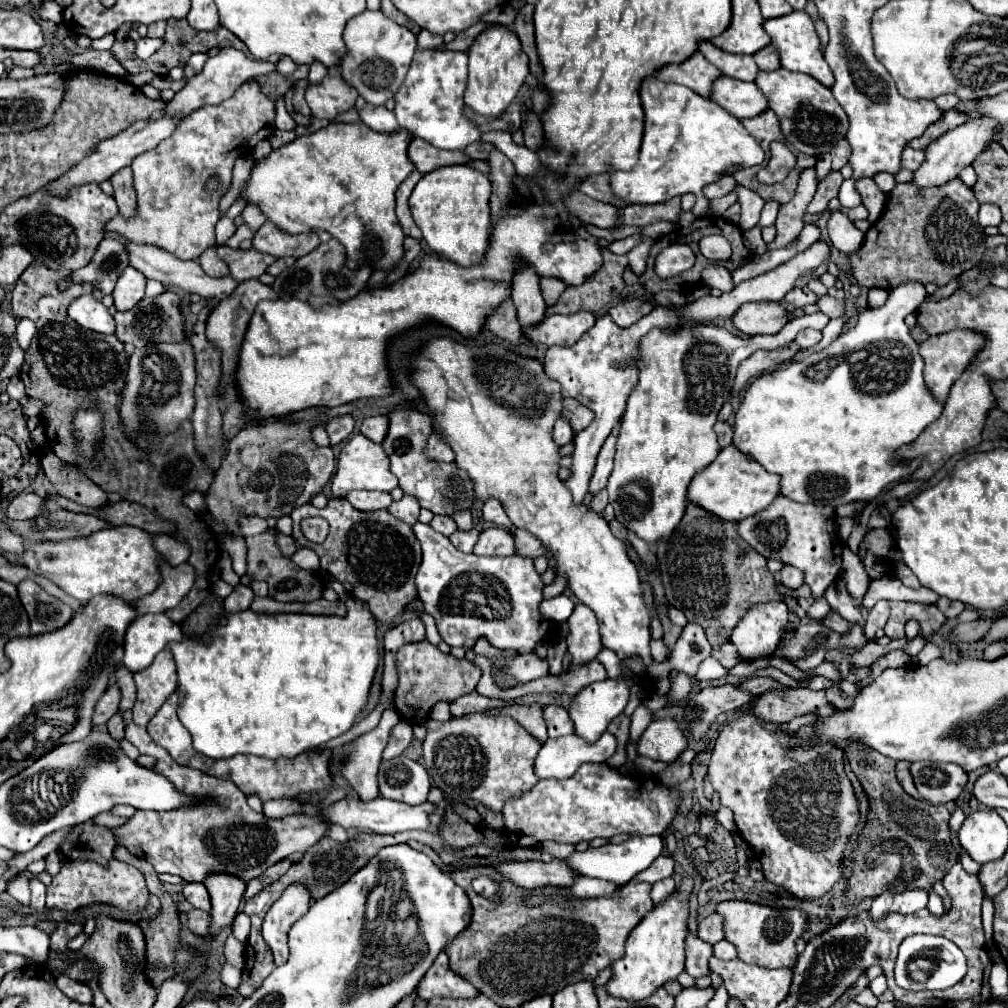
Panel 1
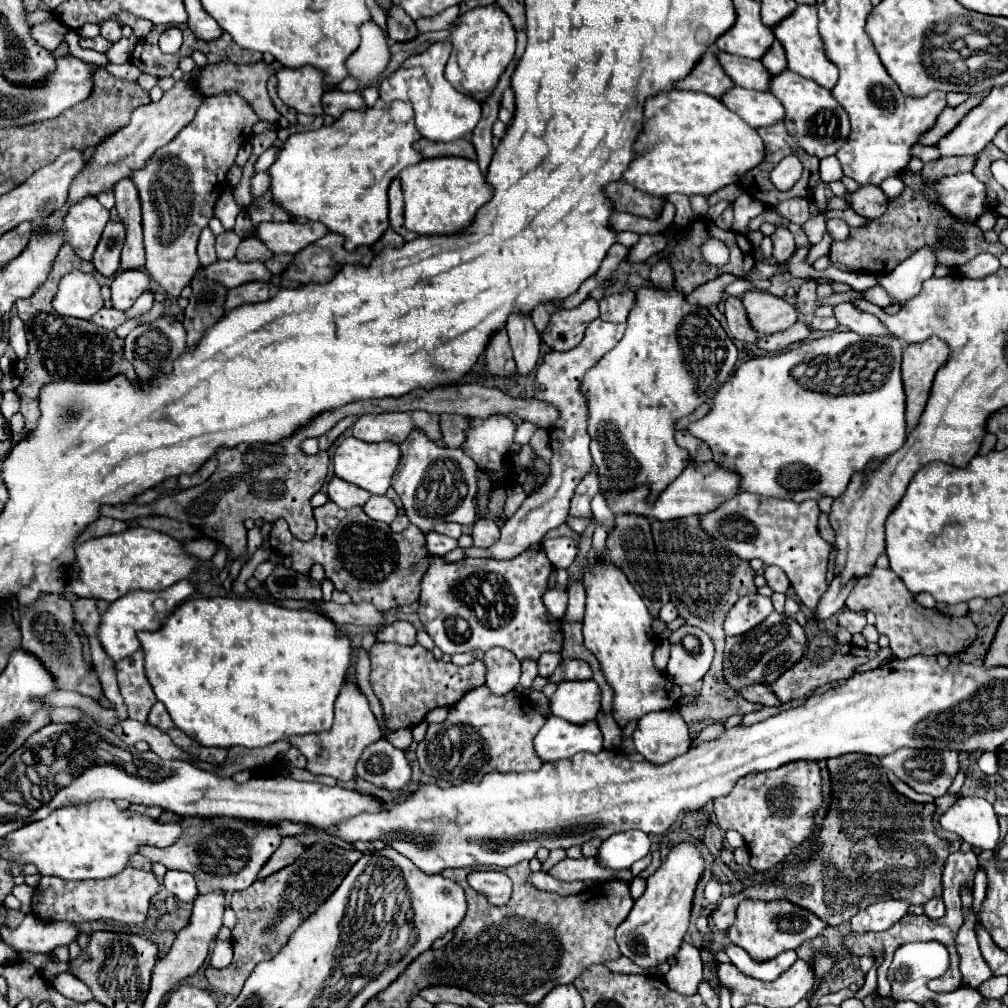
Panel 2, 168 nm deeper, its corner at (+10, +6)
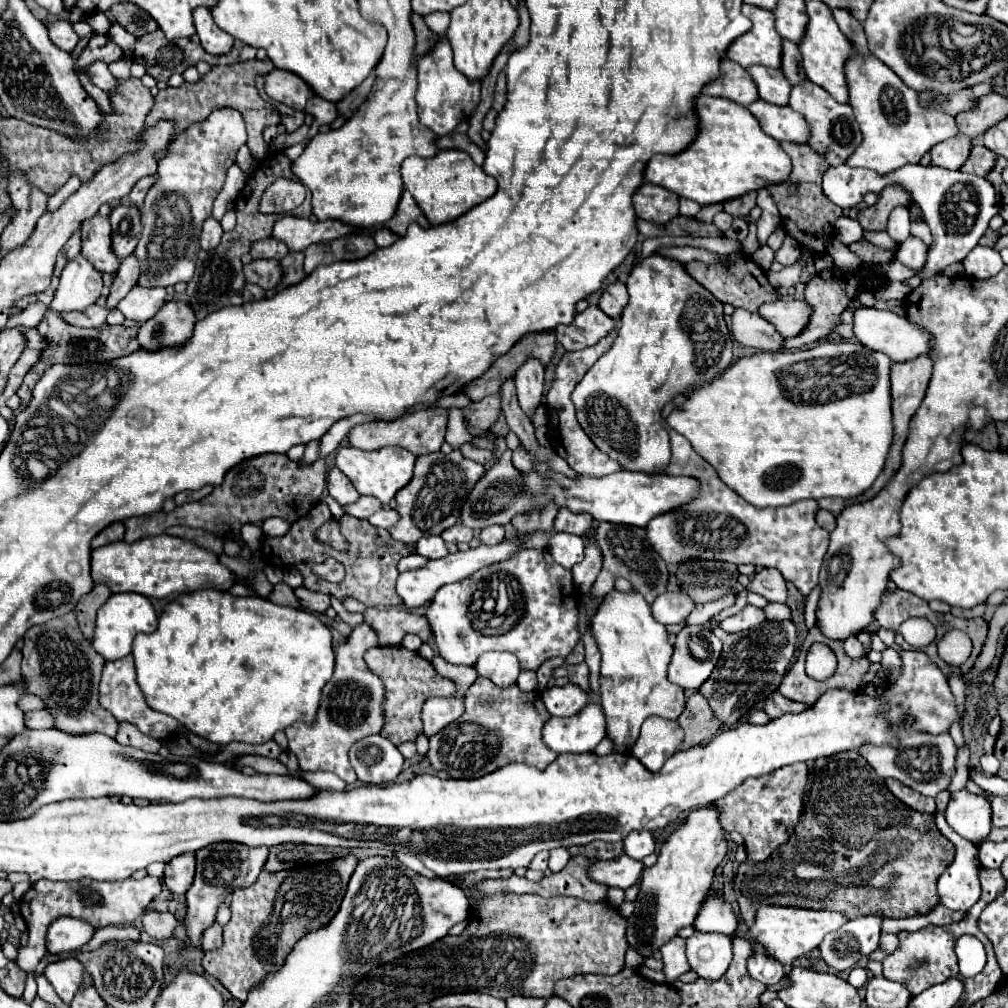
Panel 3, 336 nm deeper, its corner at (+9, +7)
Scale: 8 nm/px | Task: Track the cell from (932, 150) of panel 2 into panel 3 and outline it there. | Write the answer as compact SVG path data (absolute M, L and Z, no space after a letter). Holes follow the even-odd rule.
M965 135L951 137L943 143L933 145L933 149L929 151L931 153L931 163L937 165L937 167L959 169L967 159L969 149L971 149L971 139L969 137L965 137Z

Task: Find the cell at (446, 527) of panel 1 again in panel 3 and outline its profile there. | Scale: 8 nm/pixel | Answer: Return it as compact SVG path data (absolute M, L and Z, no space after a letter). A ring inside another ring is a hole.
M457 523L457 525L449 527L449 529L445 529L445 533L441 533L441 537L445 541L453 541L453 543L461 543L461 541L467 541L469 543L473 539L473 531L471 529L465 529L465 525Z

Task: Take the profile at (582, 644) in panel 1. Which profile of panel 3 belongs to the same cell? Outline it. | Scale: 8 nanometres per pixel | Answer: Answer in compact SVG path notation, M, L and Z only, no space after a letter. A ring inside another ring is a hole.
M587 545L585 559L571 569L573 583L577 585L581 595L585 595L593 587L599 571L601 571L601 561L603 561L603 557L601 557L601 551L597 549L597 545Z

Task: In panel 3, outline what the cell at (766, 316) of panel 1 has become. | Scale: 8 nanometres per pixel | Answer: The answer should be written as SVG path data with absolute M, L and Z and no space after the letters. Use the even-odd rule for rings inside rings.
M771 301L757 309L761 317L765 317L771 325L775 325L781 337L795 337L803 331L809 321L811 305L805 301Z

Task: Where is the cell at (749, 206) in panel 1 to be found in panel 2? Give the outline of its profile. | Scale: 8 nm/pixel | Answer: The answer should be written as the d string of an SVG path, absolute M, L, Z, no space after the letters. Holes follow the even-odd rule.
M750 194L736 198L736 202L734 202L734 230L744 232L748 222L762 212L764 212L764 204L758 202L756 198L752 198Z

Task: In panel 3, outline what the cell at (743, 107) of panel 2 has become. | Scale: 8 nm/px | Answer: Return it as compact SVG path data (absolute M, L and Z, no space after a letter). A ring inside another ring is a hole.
M753 101L753 105L747 105L747 109L759 119L761 129L777 139L777 141L793 141L793 143L807 143L809 127L805 119L795 113L787 105L769 105L767 101Z

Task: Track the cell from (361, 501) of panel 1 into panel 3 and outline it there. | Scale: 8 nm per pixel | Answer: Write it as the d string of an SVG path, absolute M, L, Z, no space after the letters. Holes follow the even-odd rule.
M335 467L327 473L327 491L329 495L343 507L349 505L351 501L357 501L361 495L357 493L357 489L353 487L353 483Z

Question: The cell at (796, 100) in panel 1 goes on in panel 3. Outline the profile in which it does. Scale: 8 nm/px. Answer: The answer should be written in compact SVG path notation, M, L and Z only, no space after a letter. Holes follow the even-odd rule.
M805 79L805 81L791 87L789 107L793 107L797 113L801 113L805 117L805 121L809 121L809 131L811 133L809 133L807 143L813 151L817 151L821 157L825 157L825 161L829 161L829 165L845 163L845 159L861 143L861 131L859 131L859 125L853 117L851 105L837 103L823 87L815 85L813 81Z

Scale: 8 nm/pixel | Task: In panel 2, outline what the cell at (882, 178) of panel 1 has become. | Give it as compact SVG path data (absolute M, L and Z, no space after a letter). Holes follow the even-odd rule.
M896 176L896 178L886 178L886 180L880 184L880 188L884 190L884 194L886 194L890 200L900 198L900 194L904 192L904 184L900 182L898 176Z

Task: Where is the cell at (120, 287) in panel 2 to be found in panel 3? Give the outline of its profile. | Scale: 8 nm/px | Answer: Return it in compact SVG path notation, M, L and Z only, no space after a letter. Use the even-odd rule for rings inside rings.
M135 285L127 297L117 305L117 309L127 317L135 321L147 321L151 319L161 305L165 303L165 287L143 287Z

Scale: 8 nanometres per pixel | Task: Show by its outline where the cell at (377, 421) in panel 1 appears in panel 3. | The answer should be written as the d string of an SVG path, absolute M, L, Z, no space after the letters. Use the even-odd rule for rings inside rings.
M431 407L425 411L415 411L407 417L401 417L397 421L373 421L373 423L361 423L357 427L353 427L349 431L349 443L353 447L365 449L365 451L375 451L381 449L385 445L397 445L403 447L407 451L411 451L413 455L423 455L423 453L431 453L431 451L439 451L441 443L445 441L445 431L447 431L447 409L439 409L439 407Z

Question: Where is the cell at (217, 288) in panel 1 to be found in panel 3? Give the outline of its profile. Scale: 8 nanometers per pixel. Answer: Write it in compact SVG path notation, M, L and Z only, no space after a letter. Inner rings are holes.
M255 259L243 267L243 273L247 283L255 283L263 289L277 287L281 279L281 267L277 259Z

